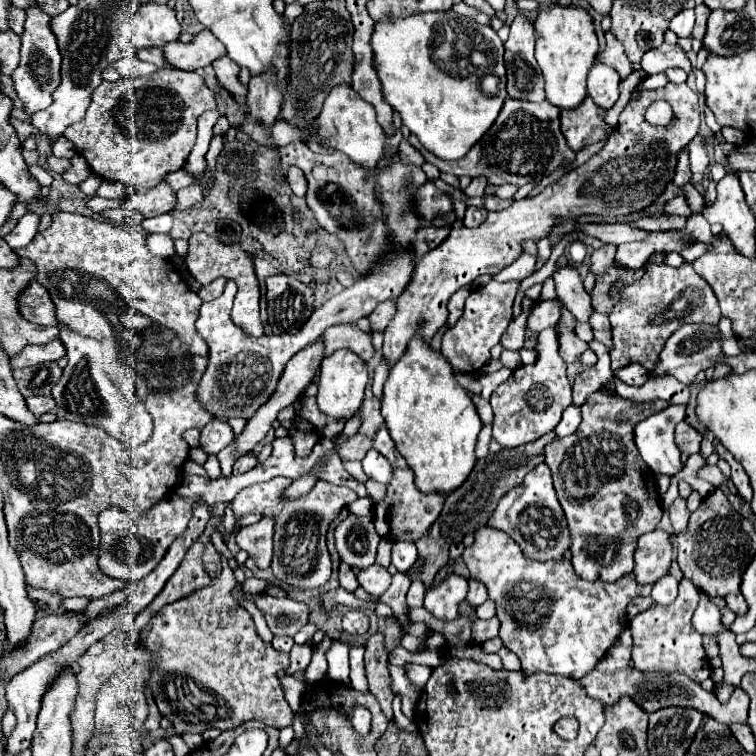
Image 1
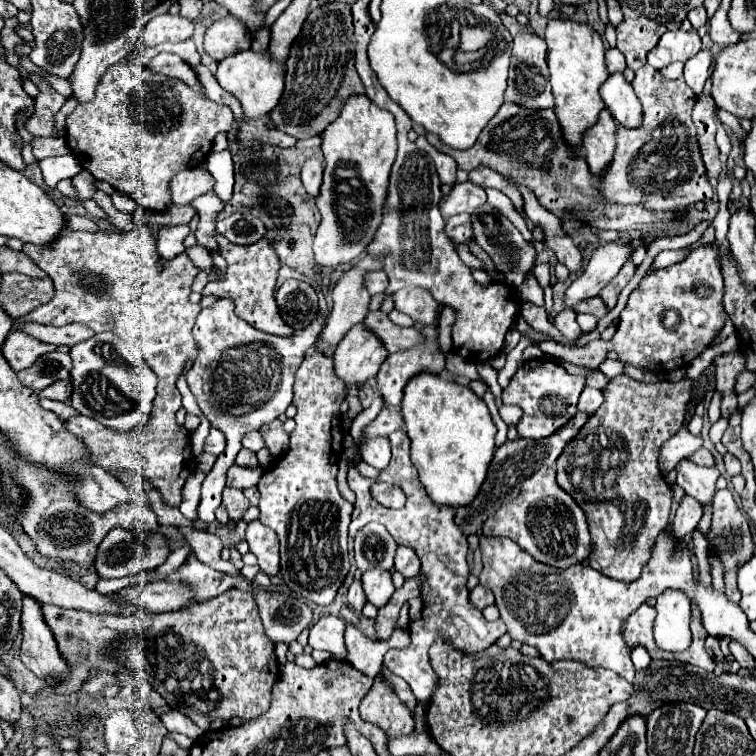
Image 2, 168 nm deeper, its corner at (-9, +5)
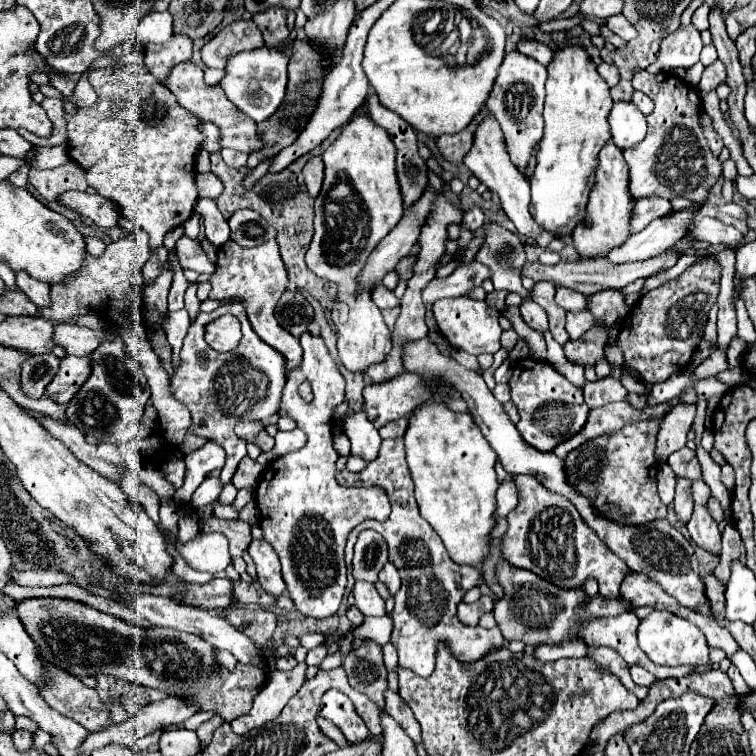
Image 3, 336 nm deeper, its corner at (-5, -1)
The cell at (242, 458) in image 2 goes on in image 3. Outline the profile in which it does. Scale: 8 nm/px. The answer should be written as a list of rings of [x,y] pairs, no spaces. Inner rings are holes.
[[[244,456],[240,460],[240,464],[238,464],[238,470],[236,470],[234,478],[232,478],[232,484],[238,490],[240,488],[254,488],[258,484],[262,472],[264,472],[264,466],[262,464],[258,464],[256,460],[252,460],[250,456]]]

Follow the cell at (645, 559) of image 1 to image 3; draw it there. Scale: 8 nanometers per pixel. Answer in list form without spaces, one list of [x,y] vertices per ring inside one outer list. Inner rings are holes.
[[[676,478],[678,484],[676,484],[676,498],[674,498],[674,508],[676,508],[676,514],[680,516],[680,520],[686,524],[692,516],[692,508],[694,508],[694,500],[692,500],[692,492],[690,492],[690,486],[692,482],[688,478]]]

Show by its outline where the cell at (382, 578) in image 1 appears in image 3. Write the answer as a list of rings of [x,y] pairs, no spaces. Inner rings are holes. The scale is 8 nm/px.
[[[356,582],[354,590],[354,600],[356,600],[356,608],[364,614],[364,616],[384,616],[384,600],[380,598],[378,590],[374,588],[374,584],[370,582]]]

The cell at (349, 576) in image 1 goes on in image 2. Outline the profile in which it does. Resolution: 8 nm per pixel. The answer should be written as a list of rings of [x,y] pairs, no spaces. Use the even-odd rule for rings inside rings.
[[[354,578],[354,582],[350,584],[350,590],[348,590],[348,602],[354,610],[362,610],[364,604],[366,604],[366,596],[364,596],[364,590],[362,590],[362,582]]]

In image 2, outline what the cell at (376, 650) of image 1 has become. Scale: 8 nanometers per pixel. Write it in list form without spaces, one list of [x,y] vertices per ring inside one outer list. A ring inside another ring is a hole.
[[[382,674],[374,678],[372,690],[360,704],[360,716],[376,726],[380,726],[390,738],[410,734],[414,730],[414,718],[408,708],[396,698],[392,686],[384,680]]]

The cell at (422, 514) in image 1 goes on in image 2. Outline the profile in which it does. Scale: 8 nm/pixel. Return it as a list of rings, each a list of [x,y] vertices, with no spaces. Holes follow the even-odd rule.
[[[396,430],[390,434],[390,444],[392,444],[392,460],[386,470],[382,470],[380,480],[400,486],[406,494],[406,504],[400,510],[388,510],[386,506],[380,506],[370,493],[373,480],[363,478],[358,474],[354,464],[348,464],[348,484],[350,490],[356,494],[358,502],[354,504],[354,514],[350,522],[350,536],[354,536],[360,526],[366,522],[380,522],[386,526],[386,530],[392,534],[392,538],[398,544],[410,546],[416,550],[422,562],[422,572],[428,576],[428,580],[422,586],[420,598],[412,600],[410,608],[410,634],[412,634],[412,644],[406,650],[392,650],[392,662],[388,662],[388,654],[384,656],[384,666],[392,670],[396,676],[408,682],[412,688],[418,704],[426,706],[428,698],[432,696],[432,690],[436,690],[436,678],[434,670],[428,658],[428,650],[432,642],[436,640],[436,634],[442,638],[448,638],[452,642],[454,650],[460,650],[464,654],[476,654],[482,652],[484,648],[492,646],[504,632],[506,626],[502,620],[488,622],[482,612],[472,606],[470,602],[470,592],[466,588],[468,580],[468,562],[466,562],[466,552],[468,544],[460,528],[454,524],[454,510],[450,506],[438,508],[432,498],[428,498],[428,492],[418,480],[416,468],[410,462],[410,438],[406,436],[404,430]]]

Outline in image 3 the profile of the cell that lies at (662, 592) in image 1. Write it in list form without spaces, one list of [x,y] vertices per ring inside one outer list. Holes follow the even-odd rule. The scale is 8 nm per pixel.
[[[654,610],[648,616],[640,620],[638,626],[638,646],[642,652],[660,666],[680,666],[680,664],[690,664],[690,666],[702,666],[708,664],[708,644],[704,640],[704,634],[698,626],[692,622],[668,612],[668,610]]]

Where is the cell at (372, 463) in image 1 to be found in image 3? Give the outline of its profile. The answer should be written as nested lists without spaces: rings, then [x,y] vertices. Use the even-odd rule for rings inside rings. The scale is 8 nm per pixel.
[[[352,412],[344,418],[344,434],[348,436],[348,440],[352,442],[352,454],[362,456],[364,460],[374,460],[378,456],[378,448],[380,448],[380,434],[378,430],[372,426],[372,422],[368,420],[366,412]]]

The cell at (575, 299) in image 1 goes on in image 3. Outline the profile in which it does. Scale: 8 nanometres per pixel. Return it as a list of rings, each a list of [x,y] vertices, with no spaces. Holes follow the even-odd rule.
[[[486,116],[480,126],[474,132],[474,142],[470,152],[464,156],[464,164],[468,166],[468,170],[472,170],[472,174],[486,184],[490,190],[494,190],[502,202],[504,212],[508,214],[508,218],[514,222],[518,234],[524,234],[526,238],[534,238],[536,244],[540,248],[546,248],[550,240],[554,240],[554,234],[546,232],[542,226],[538,226],[530,212],[528,212],[528,204],[530,204],[530,184],[528,180],[516,170],[516,166],[510,162],[508,152],[506,152],[506,144],[504,144],[504,134],[500,132],[500,126],[496,122],[494,116]]]

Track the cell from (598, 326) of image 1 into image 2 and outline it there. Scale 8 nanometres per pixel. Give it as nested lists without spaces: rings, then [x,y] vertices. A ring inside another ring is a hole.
[[[596,296],[596,298],[588,298],[586,302],[578,304],[578,306],[576,306],[576,312],[578,312],[578,314],[580,314],[580,312],[588,312],[588,314],[596,316],[598,320],[602,320],[602,318],[606,318],[608,308],[604,306],[604,300],[602,300],[600,296]]]

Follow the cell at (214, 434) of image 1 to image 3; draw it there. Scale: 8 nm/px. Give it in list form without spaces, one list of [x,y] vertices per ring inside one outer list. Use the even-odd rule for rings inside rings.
[[[208,442],[202,448],[198,448],[196,452],[186,454],[184,462],[186,462],[186,480],[182,484],[182,488],[176,490],[174,500],[176,504],[184,504],[192,498],[194,490],[202,484],[202,480],[206,478],[208,472],[212,470],[220,470],[224,466],[226,460],[226,452],[220,444],[216,442]]]

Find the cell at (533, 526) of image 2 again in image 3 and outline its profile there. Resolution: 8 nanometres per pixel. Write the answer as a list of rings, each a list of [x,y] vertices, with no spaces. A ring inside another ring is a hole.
[[[520,474],[514,482],[520,490],[520,504],[508,514],[510,526],[504,536],[504,558],[512,566],[530,570],[564,590],[582,588],[588,578],[596,578],[600,596],[620,598],[620,584],[632,570],[584,524],[574,504],[546,490],[532,476]]]

